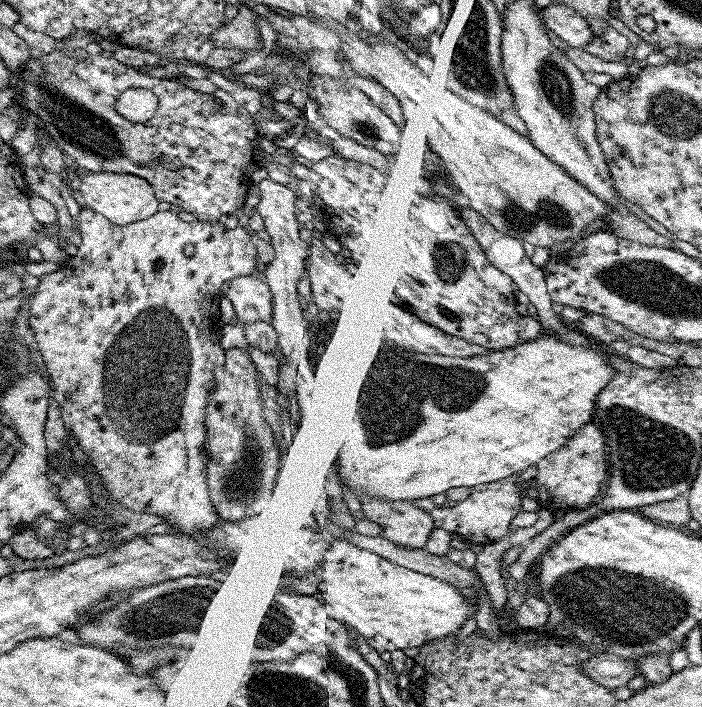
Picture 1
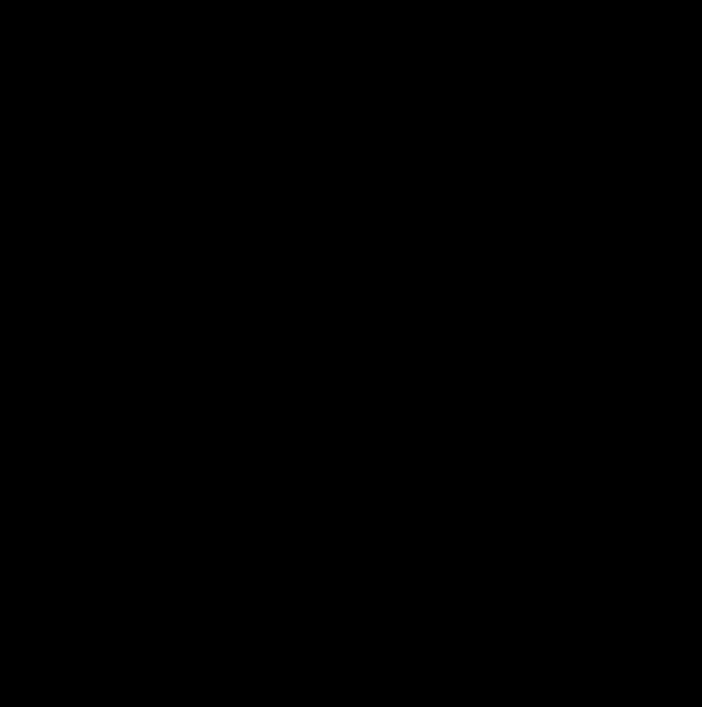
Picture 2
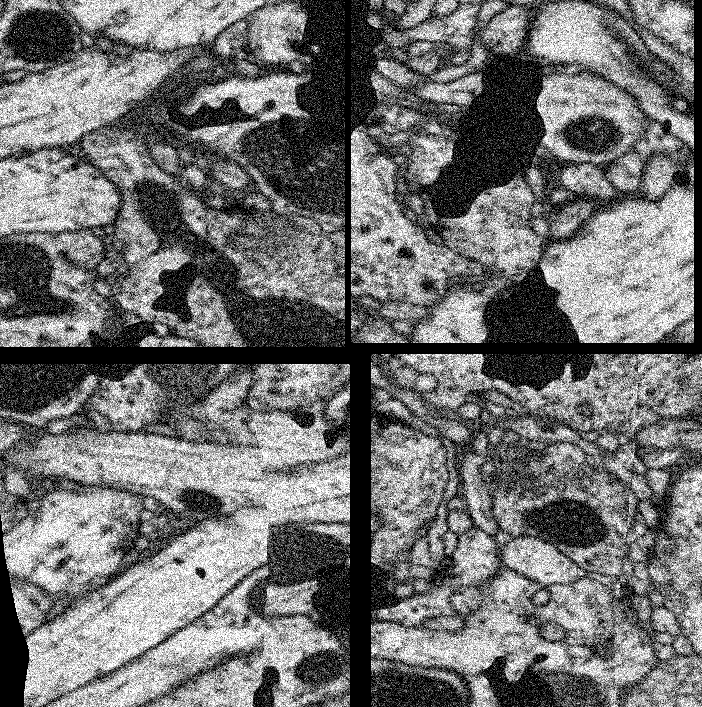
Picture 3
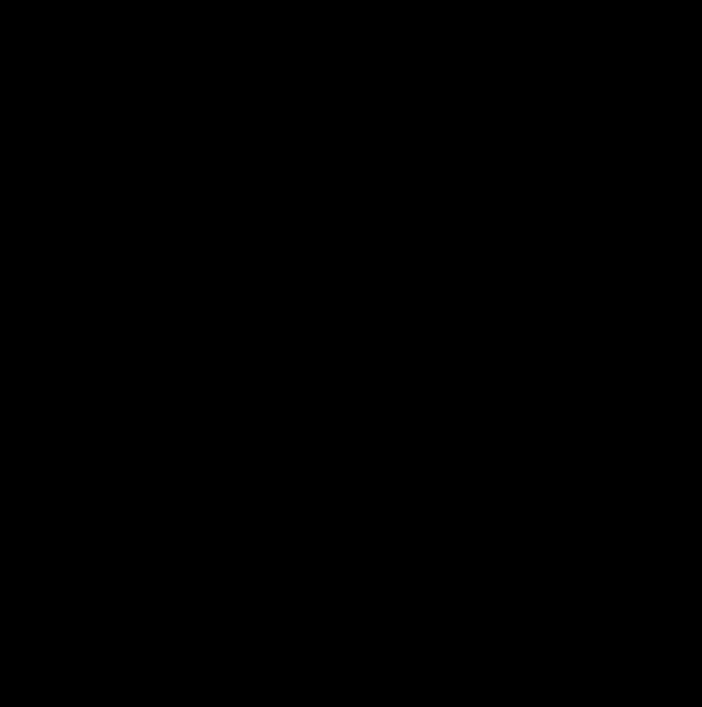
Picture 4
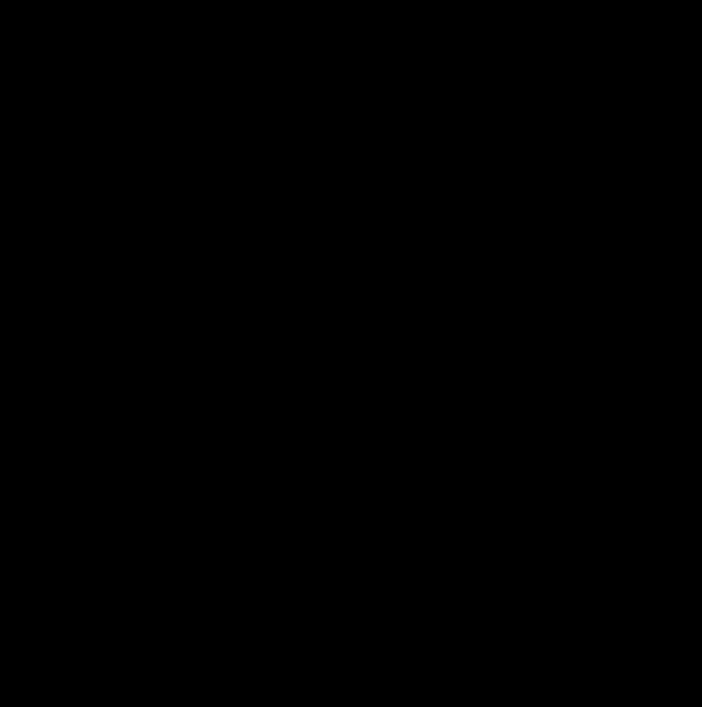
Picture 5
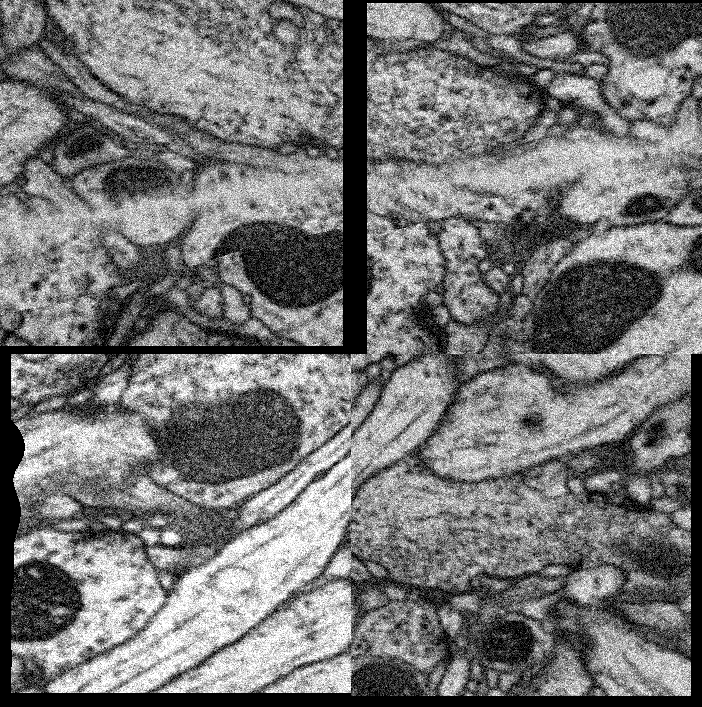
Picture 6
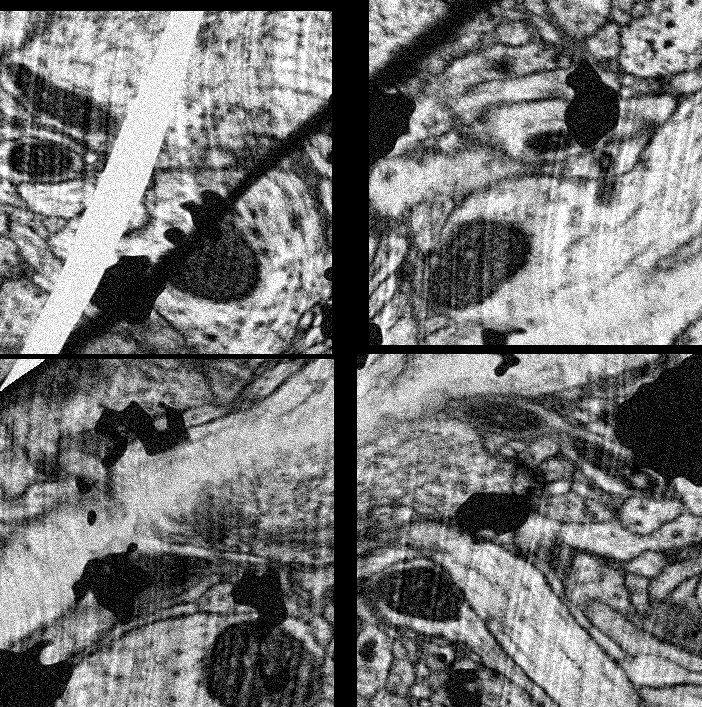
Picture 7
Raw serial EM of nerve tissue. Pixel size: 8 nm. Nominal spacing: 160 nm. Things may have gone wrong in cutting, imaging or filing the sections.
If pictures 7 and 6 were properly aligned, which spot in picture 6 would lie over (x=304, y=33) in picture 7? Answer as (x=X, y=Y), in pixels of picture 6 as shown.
(x=380, y=94)

